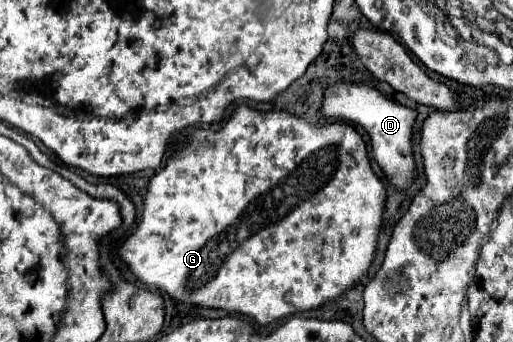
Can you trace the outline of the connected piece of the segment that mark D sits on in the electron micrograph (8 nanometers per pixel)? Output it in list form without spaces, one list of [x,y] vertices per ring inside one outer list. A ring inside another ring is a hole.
[[[338,83],[326,91],[324,103],[322,103],[322,115],[326,117],[340,117],[350,123],[362,125],[372,141],[372,155],[376,163],[382,167],[382,171],[388,175],[394,187],[402,189],[414,179],[414,157],[412,157],[412,123],[416,119],[416,111],[402,107],[394,103],[392,99],[384,97],[376,89],[368,85],[356,85],[356,83]]]

